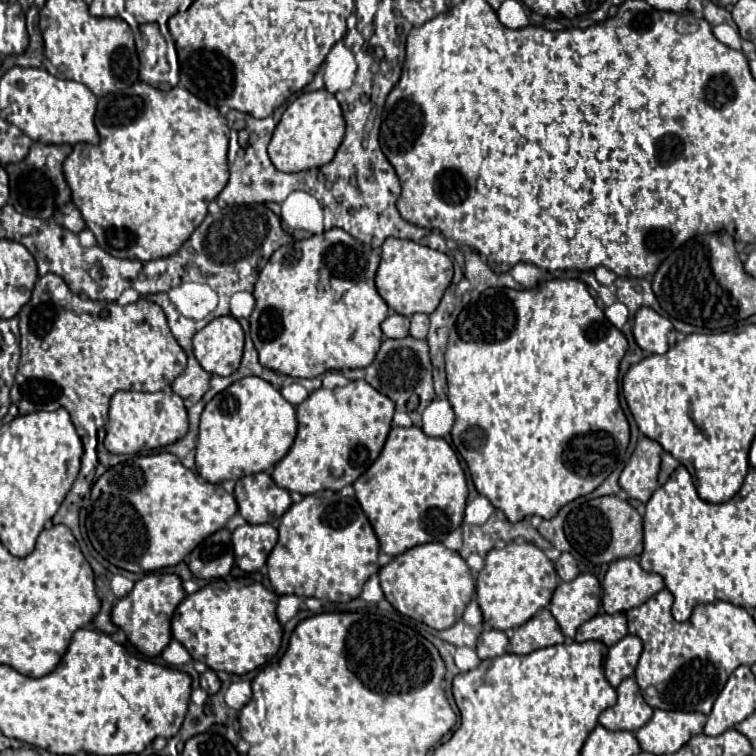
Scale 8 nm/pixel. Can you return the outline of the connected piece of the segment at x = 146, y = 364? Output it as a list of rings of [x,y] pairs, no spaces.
[[[47,273],[35,283],[33,297],[19,311],[17,319],[21,333],[21,363],[15,375],[15,387],[19,389],[21,401],[17,401],[15,405],[19,407],[19,413],[27,415],[41,409],[57,411],[59,407],[65,407],[81,438],[96,433],[108,422],[105,411],[113,393],[161,391],[171,385],[173,379],[185,371],[187,365],[187,357],[171,335],[163,309],[145,297],[131,305],[81,299],[79,295],[71,293],[71,289],[61,277]]]

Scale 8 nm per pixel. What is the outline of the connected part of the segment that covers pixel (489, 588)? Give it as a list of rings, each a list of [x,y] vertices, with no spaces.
[[[507,543],[503,549],[491,549],[485,567],[477,575],[477,603],[485,621],[493,629],[517,629],[539,609],[547,607],[557,587],[557,571],[547,555],[533,543]]]

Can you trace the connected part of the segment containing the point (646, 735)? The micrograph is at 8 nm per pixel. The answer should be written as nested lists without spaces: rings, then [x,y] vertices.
[[[655,709],[649,723],[637,733],[637,741],[643,751],[653,755],[667,755],[679,751],[691,737],[703,733],[707,717],[703,713],[687,711],[663,711]]]

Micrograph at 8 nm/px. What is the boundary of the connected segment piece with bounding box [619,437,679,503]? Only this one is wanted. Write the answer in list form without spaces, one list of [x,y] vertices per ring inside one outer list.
[[[641,437],[619,477],[619,485],[631,499],[647,503],[655,489],[659,489],[677,467],[679,461],[657,441]]]

